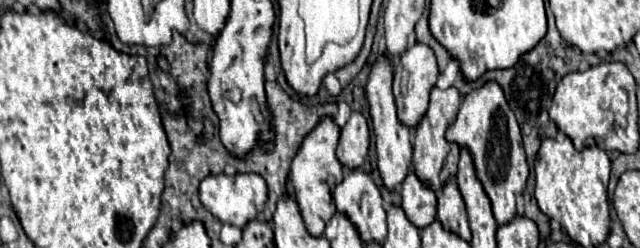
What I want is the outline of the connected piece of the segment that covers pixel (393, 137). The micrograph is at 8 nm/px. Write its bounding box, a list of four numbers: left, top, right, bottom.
[366,54,412,188]

